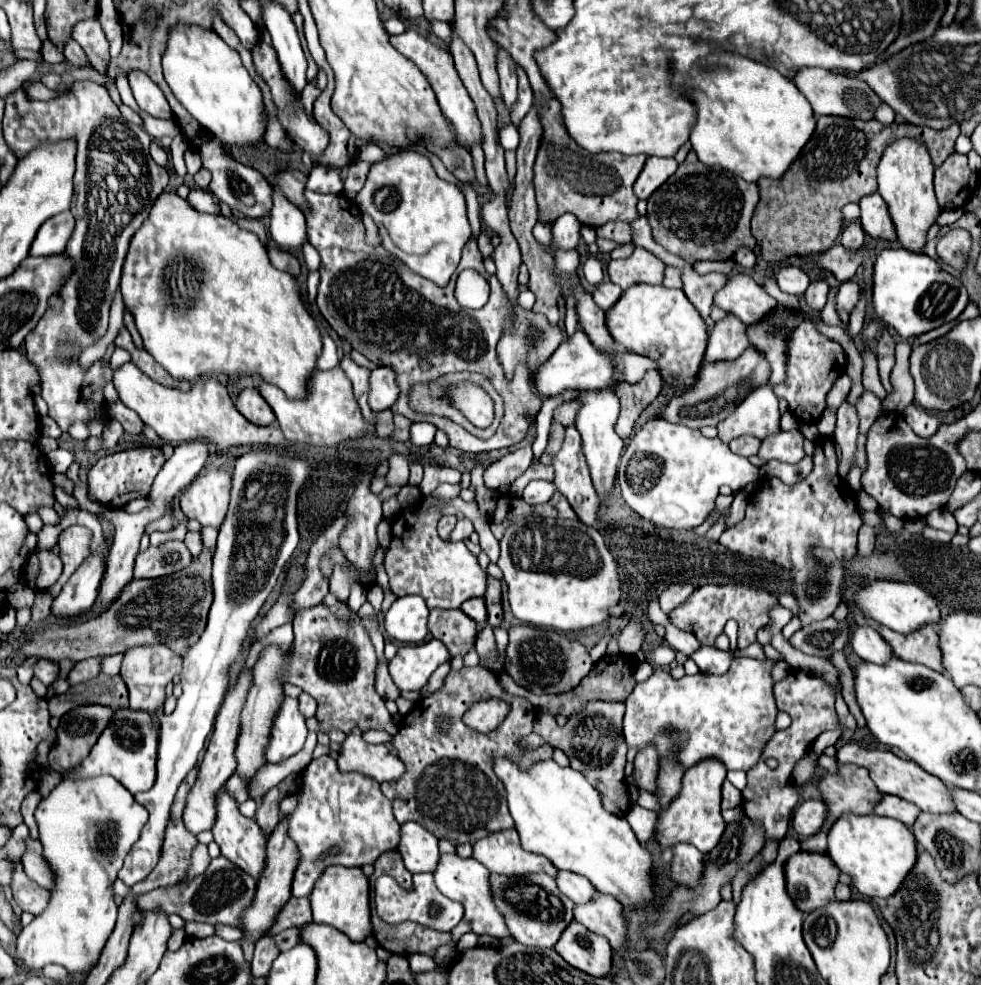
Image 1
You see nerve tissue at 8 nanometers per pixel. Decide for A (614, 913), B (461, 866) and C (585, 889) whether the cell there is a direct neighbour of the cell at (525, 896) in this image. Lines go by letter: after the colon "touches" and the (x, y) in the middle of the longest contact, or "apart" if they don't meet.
A: touches (572, 912)
B: touches (496, 906)
C: touches (562, 892)

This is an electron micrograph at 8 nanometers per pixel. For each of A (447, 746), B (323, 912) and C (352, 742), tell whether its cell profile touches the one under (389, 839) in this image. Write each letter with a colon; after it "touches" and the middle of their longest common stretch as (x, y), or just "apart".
A: touches (391, 804)
B: touches (326, 869)
C: touches (356, 771)

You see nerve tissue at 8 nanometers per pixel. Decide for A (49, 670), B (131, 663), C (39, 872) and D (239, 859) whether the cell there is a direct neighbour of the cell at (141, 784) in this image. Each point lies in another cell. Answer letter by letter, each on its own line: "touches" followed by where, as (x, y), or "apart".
A: apart
B: touches (147, 715)
C: apart
D: apart

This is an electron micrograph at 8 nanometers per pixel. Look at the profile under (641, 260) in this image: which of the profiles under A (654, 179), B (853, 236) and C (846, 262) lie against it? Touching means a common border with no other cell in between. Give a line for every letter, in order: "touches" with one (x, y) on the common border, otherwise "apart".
A: apart
B: apart
C: apart

